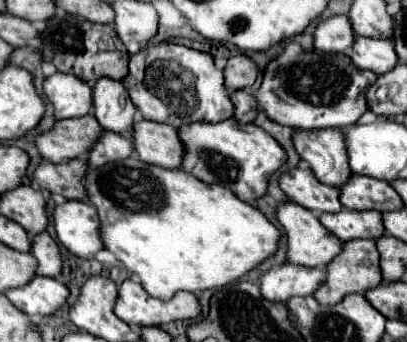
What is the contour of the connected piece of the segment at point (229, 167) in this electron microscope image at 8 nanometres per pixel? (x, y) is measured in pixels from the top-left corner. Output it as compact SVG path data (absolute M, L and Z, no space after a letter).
M234 118L222 120L218 124L192 122L190 126L182 126L178 136L184 146L184 172L192 172L194 178L206 184L220 184L248 204L254 204L260 196L266 194L268 174L286 162L282 146L266 130L256 124L240 124Z

